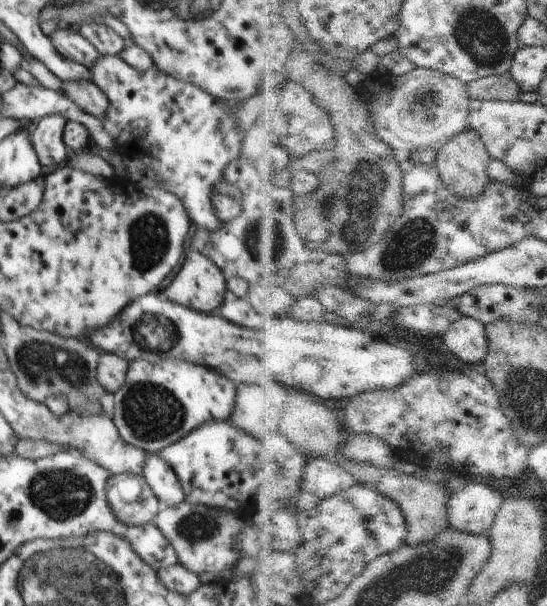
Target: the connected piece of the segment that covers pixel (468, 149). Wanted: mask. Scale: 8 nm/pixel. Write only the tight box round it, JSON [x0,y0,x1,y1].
[436,128,492,199]

